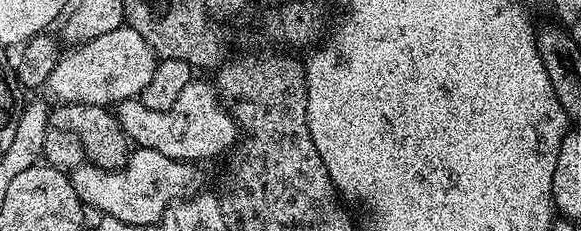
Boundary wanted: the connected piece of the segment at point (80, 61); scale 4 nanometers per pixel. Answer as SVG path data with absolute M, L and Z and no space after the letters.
M127 24L115 28L114 31L107 32L105 35L95 36L89 42L82 42L67 49L60 55L55 64L54 71L51 72L47 81L47 91L57 104L67 102L92 102L94 106L108 107L114 100L124 100L127 98L137 98L143 88L151 80L155 72L159 58L153 53L153 49Z

